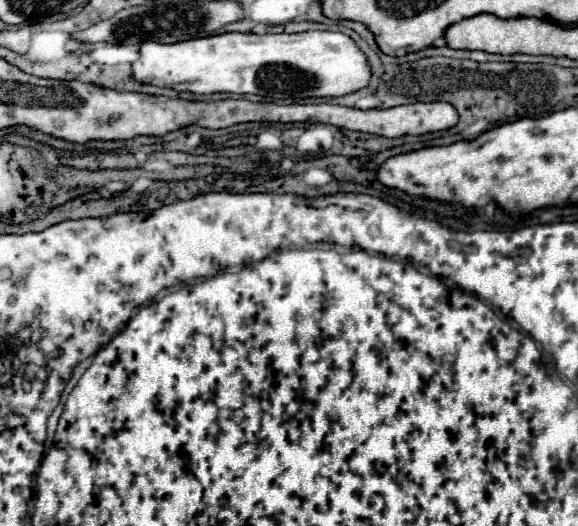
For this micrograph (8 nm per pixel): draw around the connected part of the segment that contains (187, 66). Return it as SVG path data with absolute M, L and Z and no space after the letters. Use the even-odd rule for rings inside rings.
M305 31L297 35L255 35L255 33L223 33L213 37L189 39L173 45L145 41L141 57L133 63L133 77L139 83L153 83L159 87L173 87L177 91L191 91L201 95L211 93L255 93L271 99L307 99L307 97L341 97L365 89L371 79L367 55L357 43L337 31Z

